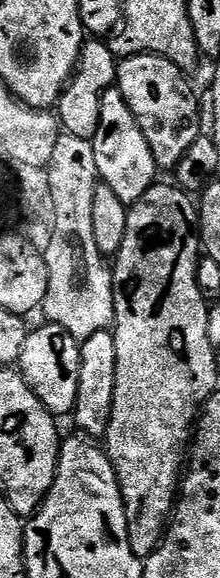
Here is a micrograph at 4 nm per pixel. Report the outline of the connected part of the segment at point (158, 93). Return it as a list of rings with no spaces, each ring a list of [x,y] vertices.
[[[141,53],[118,61],[116,88],[124,95],[128,107],[132,107],[140,131],[144,131],[144,139],[148,139],[148,147],[152,147],[152,159],[162,171],[174,170],[180,159],[184,159],[184,151],[200,136],[198,97],[186,77],[176,63],[155,53]]]

